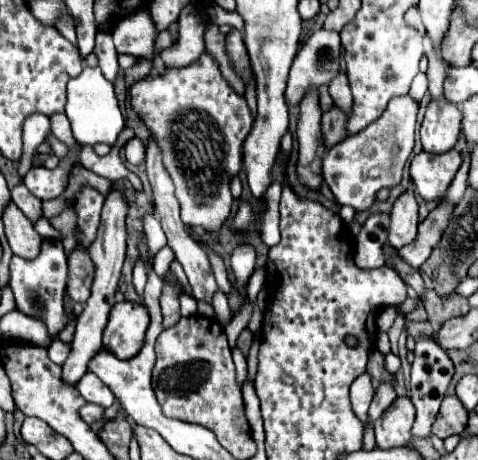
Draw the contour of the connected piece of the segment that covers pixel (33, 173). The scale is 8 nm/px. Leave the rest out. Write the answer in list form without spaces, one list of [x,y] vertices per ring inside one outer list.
[[[68,150],[66,158],[62,158],[54,170],[48,170],[42,166],[32,168],[24,178],[24,186],[40,200],[58,198],[66,190],[68,174],[74,164],[76,164],[76,152]]]

